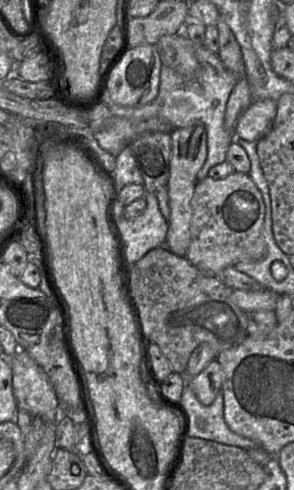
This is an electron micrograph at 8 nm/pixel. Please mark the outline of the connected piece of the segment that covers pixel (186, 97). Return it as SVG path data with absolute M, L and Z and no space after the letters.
M163 66L159 92L153 102L133 107L109 105L109 109L114 116L133 120L148 120L158 116L165 119L173 129L202 124L207 133L207 158L197 174L198 181L201 181L208 176L213 166L226 161L227 151L236 138L234 133L225 129L224 117L229 96L238 80L239 77L228 70L217 73L214 70L203 70L203 68L194 78L183 78L173 69Z

